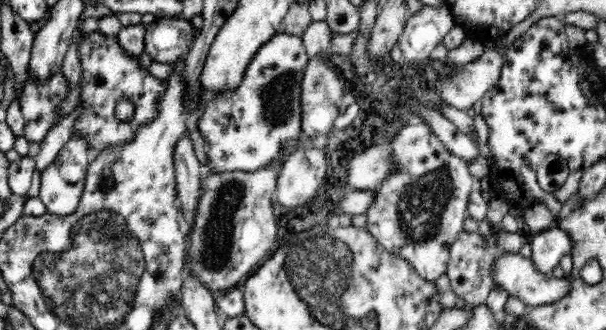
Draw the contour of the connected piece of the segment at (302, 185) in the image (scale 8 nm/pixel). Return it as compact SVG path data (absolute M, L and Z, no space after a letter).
M323 148L296 150L281 165L274 200L285 208L303 206L316 197L326 178L326 153Z

